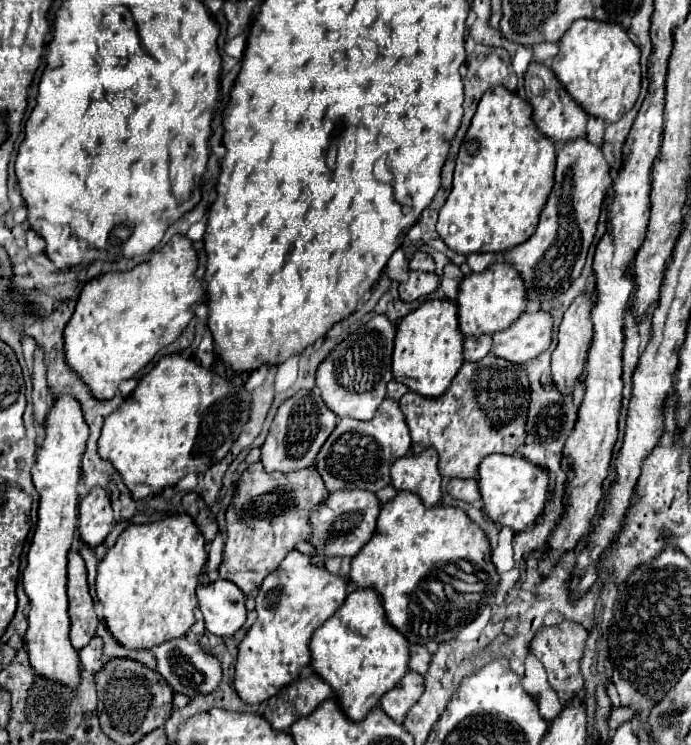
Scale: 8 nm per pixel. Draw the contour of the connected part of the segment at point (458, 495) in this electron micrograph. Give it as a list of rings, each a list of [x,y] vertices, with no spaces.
[[[454,478],[448,482],[446,492],[456,498],[456,500],[464,500],[468,504],[474,504],[476,500],[480,500],[480,492],[478,492],[478,482],[476,480],[460,480]]]

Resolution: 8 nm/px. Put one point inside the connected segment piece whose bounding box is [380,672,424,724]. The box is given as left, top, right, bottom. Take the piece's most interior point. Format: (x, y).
(396, 702)

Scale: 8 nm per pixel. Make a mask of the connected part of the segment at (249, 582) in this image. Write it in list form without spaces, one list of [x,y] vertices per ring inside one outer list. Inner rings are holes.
[[[260,462],[250,464],[248,470],[242,474],[234,498],[226,510],[228,540],[224,544],[220,578],[234,582],[248,596],[272,570],[280,566],[280,562],[294,548],[296,542],[308,540],[308,514],[314,504],[320,504],[326,498],[328,490],[316,468],[290,474],[268,474],[264,472]]]

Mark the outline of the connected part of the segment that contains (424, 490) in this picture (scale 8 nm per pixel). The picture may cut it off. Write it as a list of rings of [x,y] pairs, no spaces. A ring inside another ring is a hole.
[[[424,450],[418,456],[404,456],[392,464],[390,478],[392,486],[400,490],[408,490],[420,496],[424,506],[432,508],[438,504],[442,488],[440,488],[440,474],[438,474],[438,454],[436,450]]]

